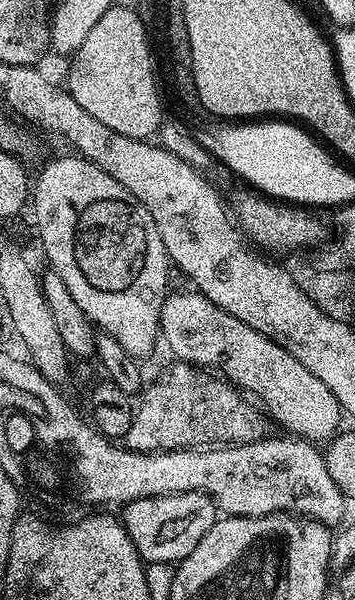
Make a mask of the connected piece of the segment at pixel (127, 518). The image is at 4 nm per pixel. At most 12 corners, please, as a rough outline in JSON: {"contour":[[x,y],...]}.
{"contour":[[202,491],[131,501],[119,518],[145,563],[172,563],[217,522]]}

